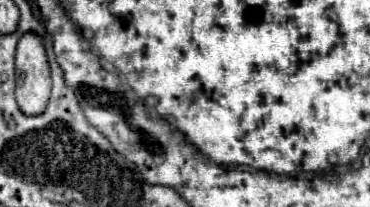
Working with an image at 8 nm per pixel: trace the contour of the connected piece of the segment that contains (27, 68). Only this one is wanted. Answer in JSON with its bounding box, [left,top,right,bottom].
[16,33,50,115]

